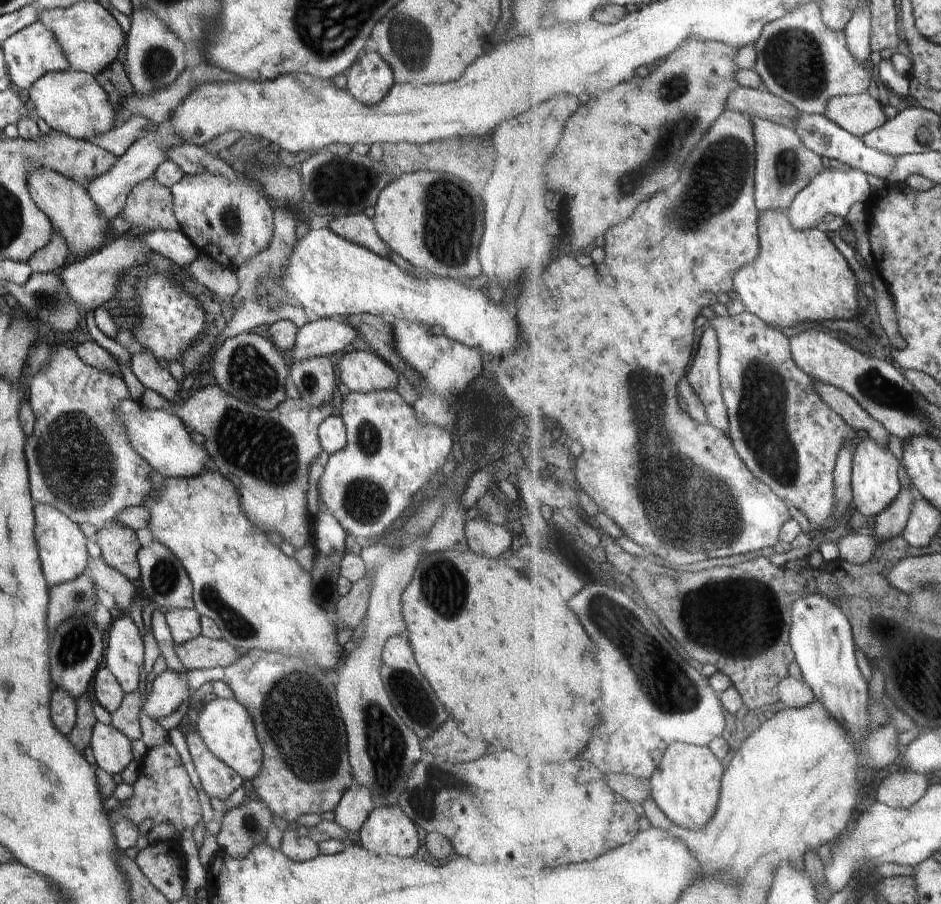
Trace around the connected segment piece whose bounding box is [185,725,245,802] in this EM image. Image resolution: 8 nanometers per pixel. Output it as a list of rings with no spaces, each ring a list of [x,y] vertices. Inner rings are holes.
[[[185,725],[187,748],[190,752],[202,790],[210,799],[227,802],[244,780],[222,760],[214,756],[201,740],[194,725]]]

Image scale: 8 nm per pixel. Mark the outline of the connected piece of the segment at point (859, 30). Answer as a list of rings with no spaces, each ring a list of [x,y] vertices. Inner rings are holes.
[[[864,4],[864,8],[860,8],[860,12],[856,12],[856,16],[847,26],[846,36],[848,36],[848,44],[854,52],[854,56],[862,64],[869,64],[873,51],[872,46],[870,46],[870,38],[872,38],[871,4]]]

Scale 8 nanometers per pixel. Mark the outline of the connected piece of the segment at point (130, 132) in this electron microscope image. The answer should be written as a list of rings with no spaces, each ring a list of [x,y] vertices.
[[[134,116],[126,123],[116,126],[115,129],[106,133],[101,133],[91,137],[87,141],[94,147],[102,148],[104,151],[110,152],[114,157],[118,158],[137,140],[140,139],[144,132],[144,128],[152,123],[150,120]]]

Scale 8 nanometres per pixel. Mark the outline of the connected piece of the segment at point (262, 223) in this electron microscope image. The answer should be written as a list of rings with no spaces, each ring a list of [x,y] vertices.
[[[203,171],[196,175],[185,175],[169,190],[173,199],[174,217],[184,228],[189,240],[224,267],[232,270],[242,267],[251,257],[268,247],[273,234],[273,211],[268,197],[252,181],[230,181],[227,177]]]

